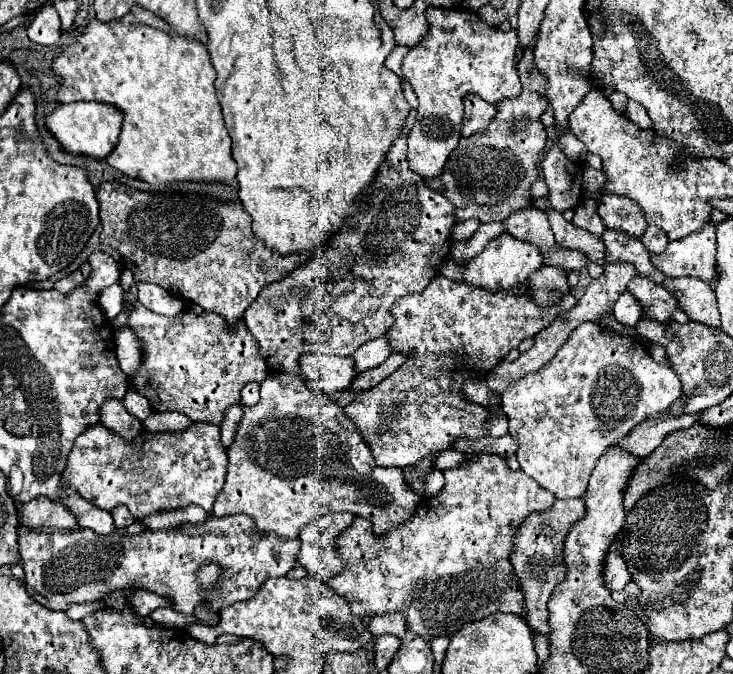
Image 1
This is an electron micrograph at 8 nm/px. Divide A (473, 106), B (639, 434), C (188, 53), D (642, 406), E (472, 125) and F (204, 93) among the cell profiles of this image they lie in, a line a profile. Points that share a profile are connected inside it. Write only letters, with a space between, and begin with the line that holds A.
A E
B
C F
D

